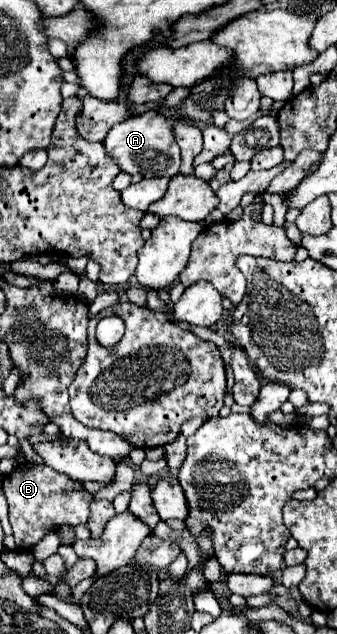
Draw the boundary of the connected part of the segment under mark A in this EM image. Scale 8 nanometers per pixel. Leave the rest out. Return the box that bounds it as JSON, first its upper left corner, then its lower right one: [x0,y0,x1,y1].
[104,110,180,178]

